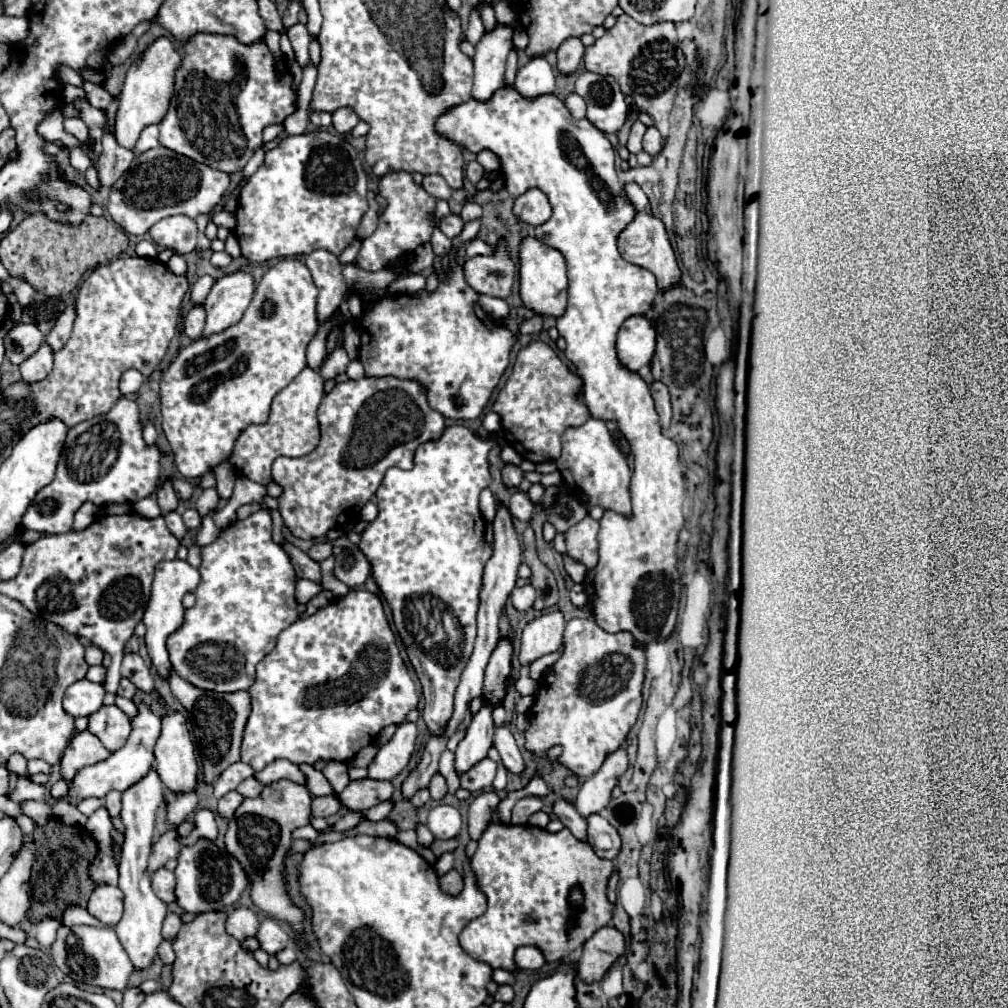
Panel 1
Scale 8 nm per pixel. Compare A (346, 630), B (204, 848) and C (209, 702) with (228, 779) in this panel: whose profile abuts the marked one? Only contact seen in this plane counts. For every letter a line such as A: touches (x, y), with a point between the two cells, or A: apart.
A: touches (249, 765)
B: apart
C: touches (225, 770)

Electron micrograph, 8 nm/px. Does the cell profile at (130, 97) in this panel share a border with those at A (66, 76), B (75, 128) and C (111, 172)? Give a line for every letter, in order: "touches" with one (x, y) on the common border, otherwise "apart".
A: apart
B: apart
C: touches (120, 144)

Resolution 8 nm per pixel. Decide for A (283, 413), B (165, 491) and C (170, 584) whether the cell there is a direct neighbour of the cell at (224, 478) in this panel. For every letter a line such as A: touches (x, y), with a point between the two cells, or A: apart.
A: touches (233, 466)
B: apart
C: apart

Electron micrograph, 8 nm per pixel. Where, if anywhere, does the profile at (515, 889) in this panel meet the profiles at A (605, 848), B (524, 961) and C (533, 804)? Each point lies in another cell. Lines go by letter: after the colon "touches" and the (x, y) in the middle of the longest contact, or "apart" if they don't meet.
A: touches (596, 853)
B: touches (530, 946)
C: touches (518, 824)

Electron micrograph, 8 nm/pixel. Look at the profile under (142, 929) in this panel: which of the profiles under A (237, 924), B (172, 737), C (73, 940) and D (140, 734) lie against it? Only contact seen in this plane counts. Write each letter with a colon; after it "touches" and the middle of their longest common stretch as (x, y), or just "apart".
A: apart
B: touches (159, 777)
C: touches (123, 948)
D: touches (139, 780)

